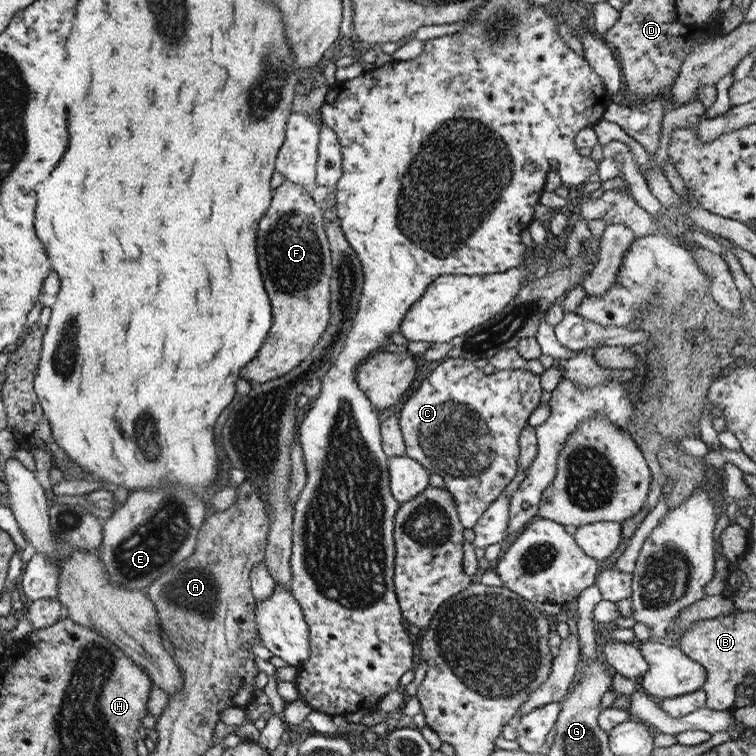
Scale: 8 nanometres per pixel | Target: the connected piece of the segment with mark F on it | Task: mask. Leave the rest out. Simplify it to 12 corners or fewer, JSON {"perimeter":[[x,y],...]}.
{"perimeter":[[310,188],[273,190],[256,237],[273,318],[240,370],[294,370],[330,322],[333,266]]}

